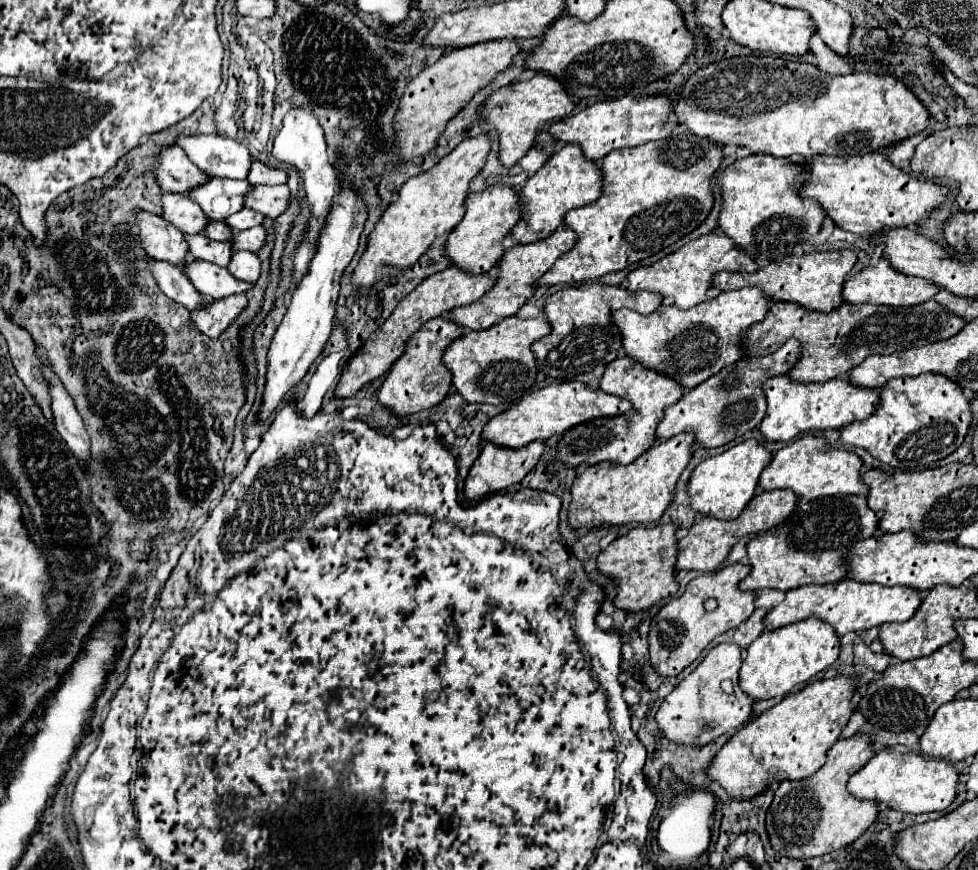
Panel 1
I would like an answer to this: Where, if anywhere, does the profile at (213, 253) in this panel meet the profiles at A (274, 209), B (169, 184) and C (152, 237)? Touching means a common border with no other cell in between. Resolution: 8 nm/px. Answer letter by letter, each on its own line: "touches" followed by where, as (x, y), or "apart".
A: apart
B: apart
C: touches (186, 244)

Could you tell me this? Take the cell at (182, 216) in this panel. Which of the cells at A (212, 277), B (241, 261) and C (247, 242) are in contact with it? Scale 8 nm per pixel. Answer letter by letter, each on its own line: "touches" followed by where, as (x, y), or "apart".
A: apart
B: apart
C: apart

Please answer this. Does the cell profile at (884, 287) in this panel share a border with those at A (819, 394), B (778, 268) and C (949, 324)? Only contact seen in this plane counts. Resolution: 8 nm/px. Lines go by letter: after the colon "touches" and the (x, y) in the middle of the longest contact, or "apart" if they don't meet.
A: apart
B: touches (841, 292)
C: touches (887, 305)

